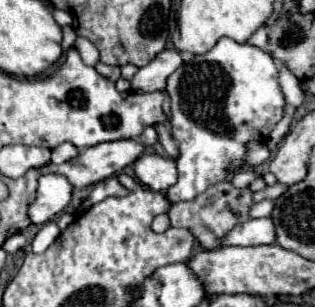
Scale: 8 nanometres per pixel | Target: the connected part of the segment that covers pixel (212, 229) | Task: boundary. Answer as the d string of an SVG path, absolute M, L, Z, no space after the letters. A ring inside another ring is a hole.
M224 180L222 184L210 186L206 192L198 194L194 200L178 202L178 204L172 202L170 210L168 210L168 216L170 216L172 226L188 228L196 236L200 246L204 250L210 250L210 248L220 246L220 240L228 230L232 230L236 224L242 224L242 222L246 222L250 218L248 216L250 206L252 206L252 192L248 188L238 190L238 188L232 186L232 182Z

